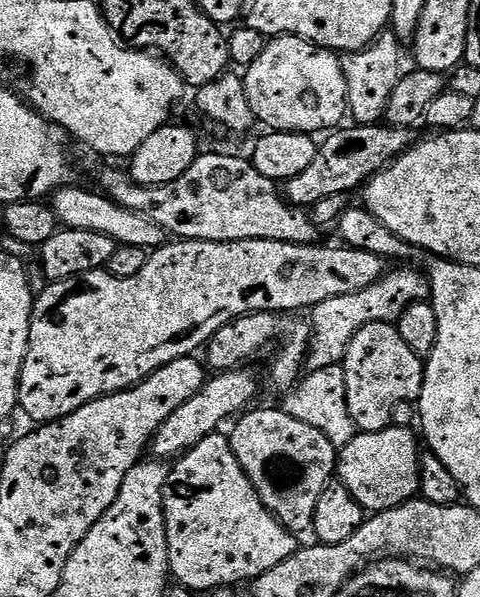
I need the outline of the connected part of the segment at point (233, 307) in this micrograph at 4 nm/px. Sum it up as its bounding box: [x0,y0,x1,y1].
[18,239,387,423]

